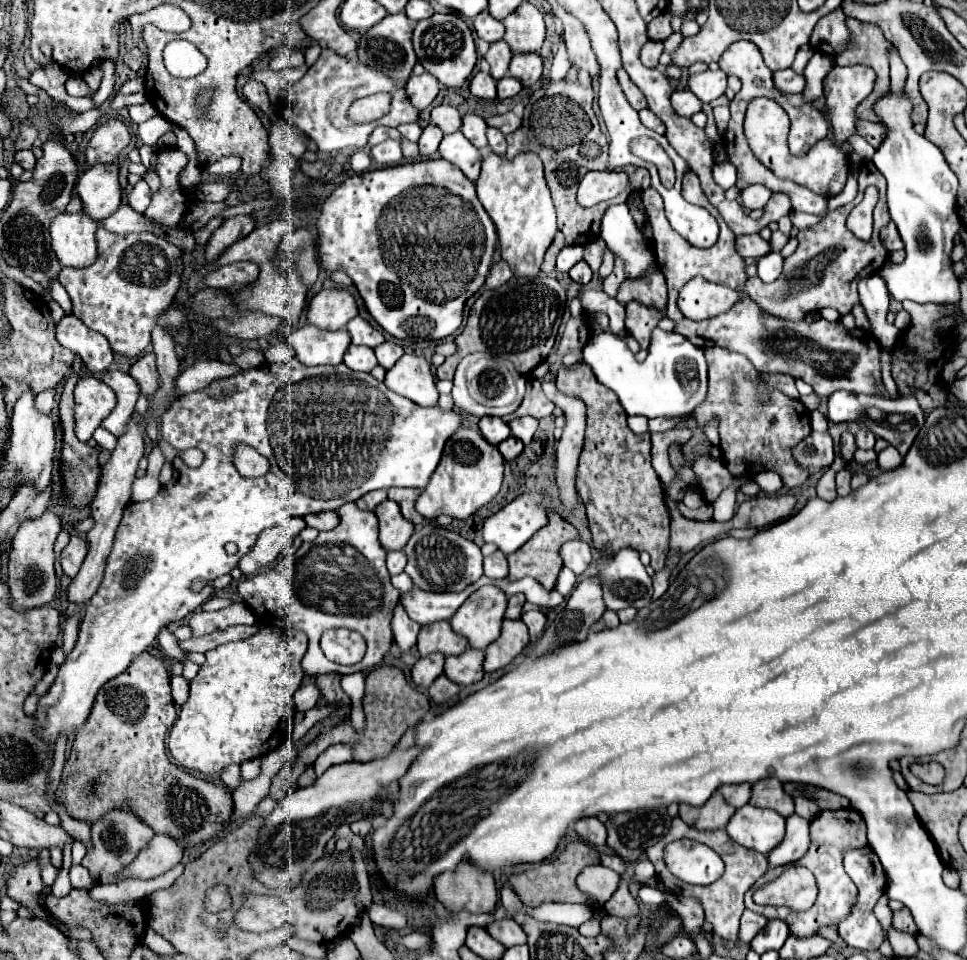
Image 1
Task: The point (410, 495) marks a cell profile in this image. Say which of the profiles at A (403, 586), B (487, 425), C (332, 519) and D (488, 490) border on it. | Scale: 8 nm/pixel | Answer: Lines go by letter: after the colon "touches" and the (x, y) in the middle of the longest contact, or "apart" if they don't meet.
A: apart
B: apart
C: apart
D: touches (414, 506)

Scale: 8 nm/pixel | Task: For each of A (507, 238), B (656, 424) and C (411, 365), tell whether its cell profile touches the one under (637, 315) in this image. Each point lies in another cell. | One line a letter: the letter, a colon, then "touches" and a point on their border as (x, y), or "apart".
A: apart
B: apart
C: apart

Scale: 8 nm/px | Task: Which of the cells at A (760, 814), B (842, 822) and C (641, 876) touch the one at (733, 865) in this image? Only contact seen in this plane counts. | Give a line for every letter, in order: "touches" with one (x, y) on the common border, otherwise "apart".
A: touches (742, 845)
B: touches (750, 888)
C: touches (652, 865)

